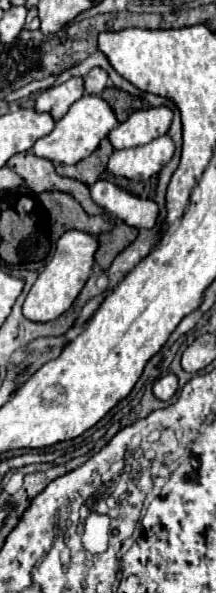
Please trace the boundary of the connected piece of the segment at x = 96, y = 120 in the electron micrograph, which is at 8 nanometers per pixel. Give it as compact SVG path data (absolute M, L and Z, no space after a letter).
M83 94L71 108L69 112L55 124L53 132L39 138L33 146L33 154L47 158L51 162L61 162L61 164L77 164L79 160L91 156L91 152L99 146L99 142L117 126L117 118L109 104L101 96L91 96Z

